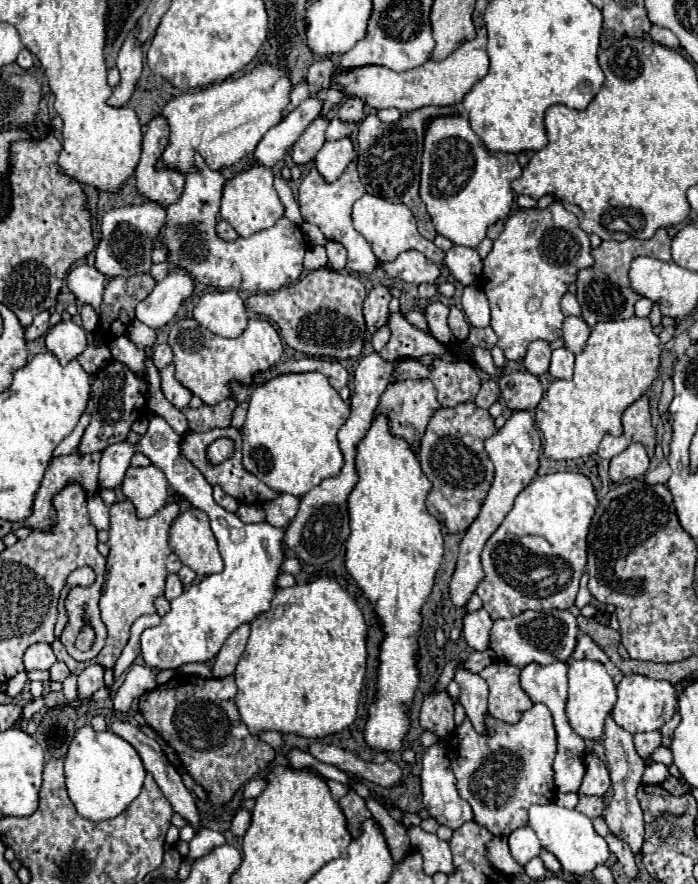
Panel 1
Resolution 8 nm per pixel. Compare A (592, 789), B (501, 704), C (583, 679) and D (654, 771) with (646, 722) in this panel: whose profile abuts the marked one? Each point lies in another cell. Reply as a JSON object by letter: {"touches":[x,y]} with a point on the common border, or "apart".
{"A":"apart","B":"apart","C":{"touches":[615,700]},"D":"apart"}

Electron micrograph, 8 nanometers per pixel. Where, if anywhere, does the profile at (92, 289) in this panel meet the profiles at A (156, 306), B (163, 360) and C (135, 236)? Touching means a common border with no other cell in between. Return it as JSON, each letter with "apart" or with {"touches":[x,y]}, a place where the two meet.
{"A":"apart","B":"apart","C":{"touches":[99,270]}}

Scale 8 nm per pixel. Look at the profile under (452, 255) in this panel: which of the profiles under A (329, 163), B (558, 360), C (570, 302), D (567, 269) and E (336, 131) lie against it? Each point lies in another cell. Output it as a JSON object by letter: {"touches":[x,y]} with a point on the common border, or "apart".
{"A":"apart","B":"apart","C":"apart","D":{"touches":[481,271]},"E":"apart"}

